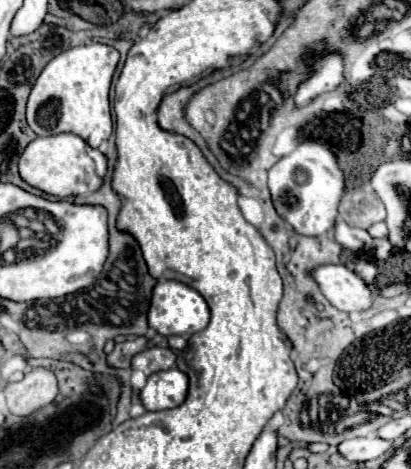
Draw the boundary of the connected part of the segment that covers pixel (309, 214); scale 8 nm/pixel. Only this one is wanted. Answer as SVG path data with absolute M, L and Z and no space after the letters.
M322 142L304 144L302 154L288 154L280 158L268 172L268 188L280 218L284 218L298 234L322 236L338 216L338 202L344 192L344 174L336 162L334 152Z

